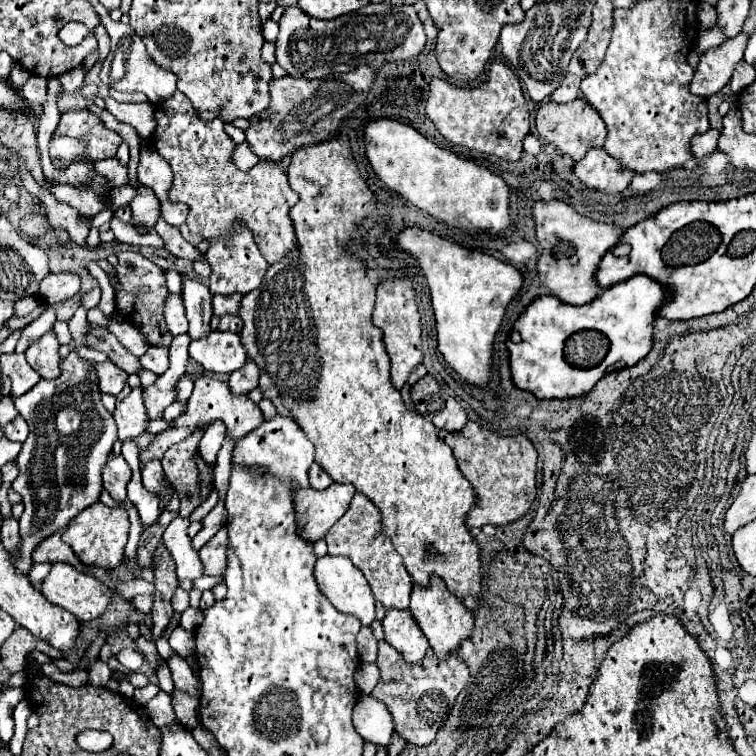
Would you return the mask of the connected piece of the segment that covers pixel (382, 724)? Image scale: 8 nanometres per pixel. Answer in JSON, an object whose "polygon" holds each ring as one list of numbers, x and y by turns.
{"polygon":[[359,697,353,709,355,731,375,745,389,745,389,739,395,731,393,717,387,707,371,697]]}

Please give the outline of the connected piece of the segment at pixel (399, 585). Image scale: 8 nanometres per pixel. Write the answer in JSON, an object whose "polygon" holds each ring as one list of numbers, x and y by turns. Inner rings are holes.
{"polygon":[[357,493,347,509,347,513,329,529,325,537,329,545,329,555,343,555,353,559,353,563,363,571,367,577,373,597,383,603,383,607,397,607,407,609,409,607,409,593,413,587,411,575,407,575,407,569,401,563,399,553,395,551,391,539,383,533,383,515,377,511,377,507,361,493]]}

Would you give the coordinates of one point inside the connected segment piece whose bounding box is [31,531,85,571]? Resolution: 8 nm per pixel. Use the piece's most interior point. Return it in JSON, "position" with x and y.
{"position":[51,549]}

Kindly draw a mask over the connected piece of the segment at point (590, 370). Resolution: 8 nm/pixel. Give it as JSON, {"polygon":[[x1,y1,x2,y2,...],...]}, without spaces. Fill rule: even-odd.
{"polygon":[[635,275,617,283,587,305,569,305,555,295,537,297,515,321,515,333,521,335,521,341,507,343,511,353,513,383,519,389,531,391,537,399,569,399,589,393,613,363,625,361,627,365,635,365,649,355,653,347,653,323,657,319,657,311,669,299,671,295,667,287,649,279,647,275]]}

